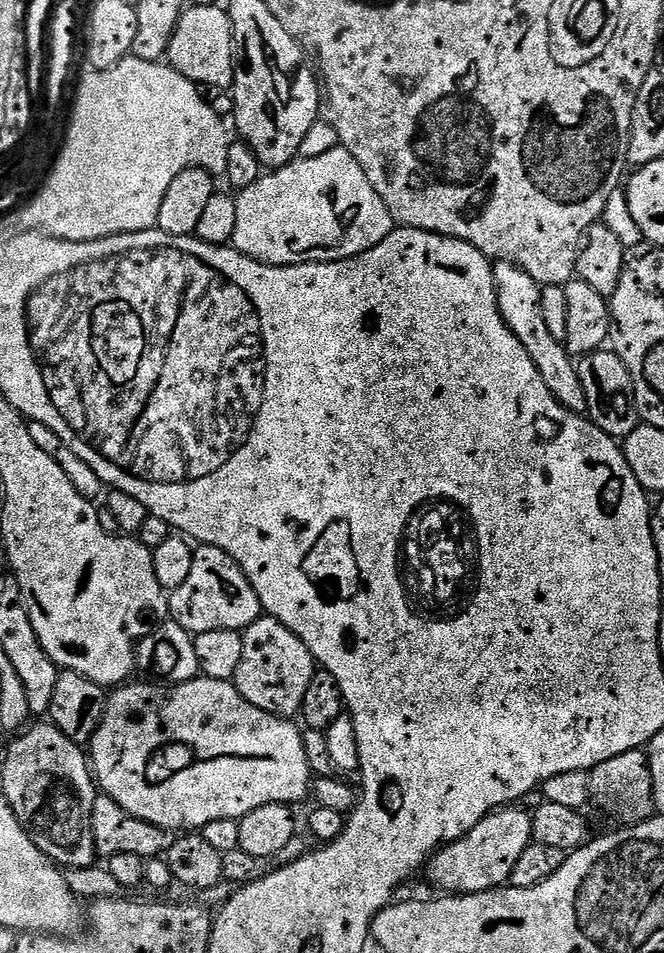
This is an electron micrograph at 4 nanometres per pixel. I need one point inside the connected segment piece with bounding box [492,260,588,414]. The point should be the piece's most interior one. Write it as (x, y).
(519, 299)

